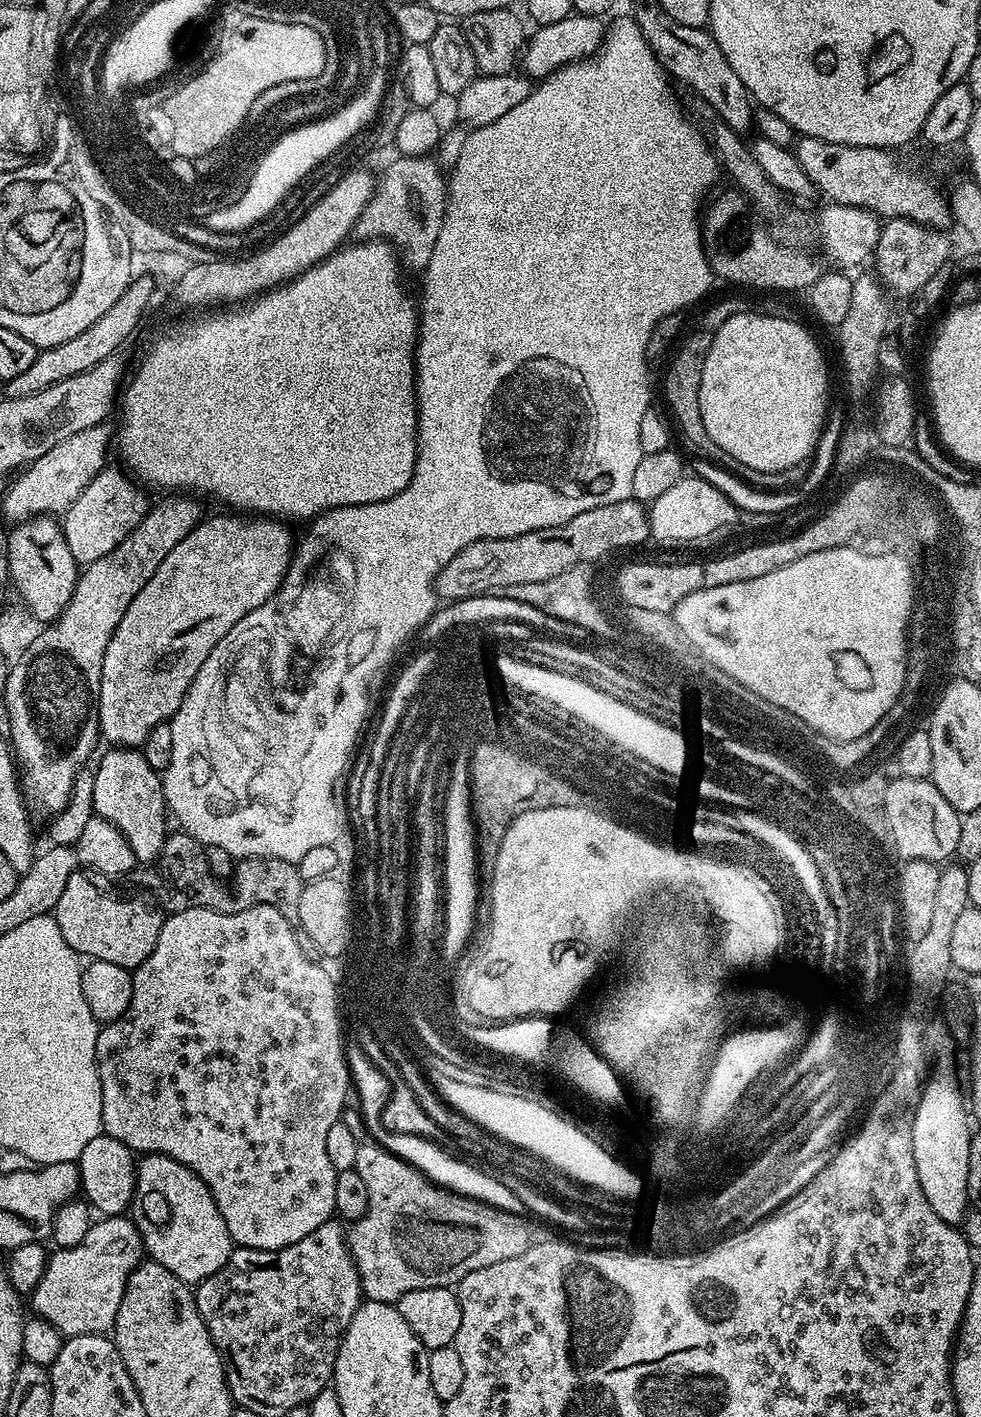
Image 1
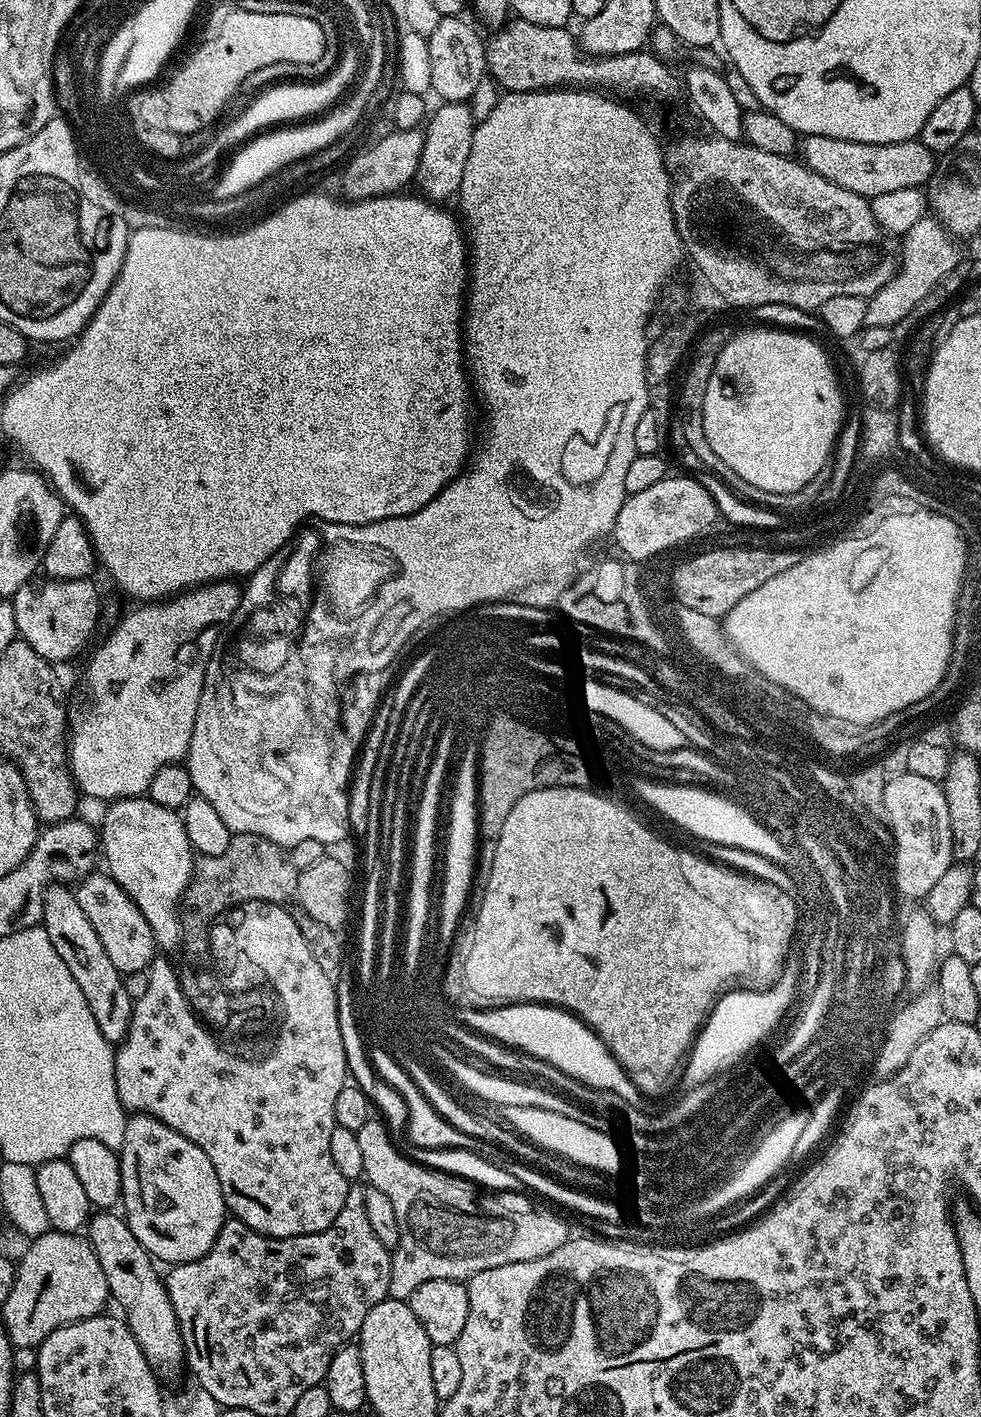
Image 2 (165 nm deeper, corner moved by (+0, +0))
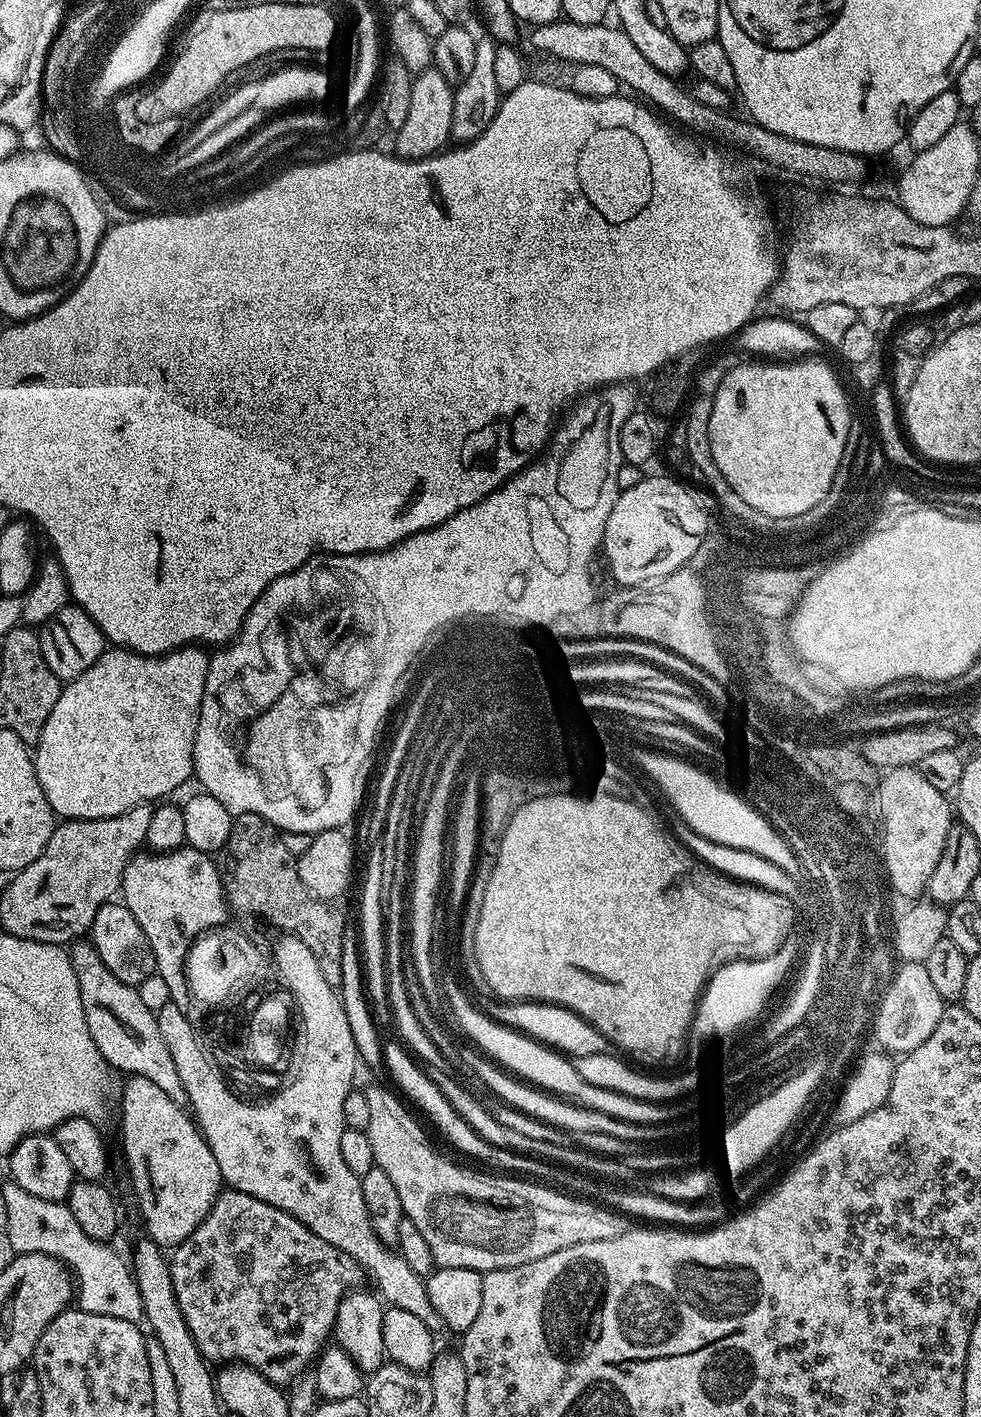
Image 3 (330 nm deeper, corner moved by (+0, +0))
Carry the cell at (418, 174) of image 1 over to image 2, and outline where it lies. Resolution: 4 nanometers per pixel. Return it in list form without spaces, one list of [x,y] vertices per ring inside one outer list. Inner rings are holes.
[[[467,103],[439,105],[441,108],[427,117],[426,127],[423,129],[424,145],[422,158],[418,162],[416,179],[414,181],[419,195],[433,202],[448,202],[457,195],[462,186],[462,173],[466,171],[466,161],[470,158],[470,142],[474,142],[474,130],[477,120],[472,117],[472,111]]]

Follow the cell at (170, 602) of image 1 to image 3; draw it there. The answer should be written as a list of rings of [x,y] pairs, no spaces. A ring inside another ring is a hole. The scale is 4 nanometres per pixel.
[[[119,646],[109,647],[96,662],[80,677],[67,681],[60,689],[58,702],[54,702],[54,710],[50,710],[50,718],[46,718],[46,726],[42,726],[42,734],[34,746],[34,759],[38,782],[50,802],[52,811],[64,820],[97,820],[110,818],[114,814],[122,814],[139,804],[160,802],[171,792],[176,792],[194,776],[194,738],[198,734],[198,718],[202,710],[202,694],[206,690],[206,674],[208,673],[209,653],[203,647],[189,646],[177,648],[164,656],[139,656]]]

